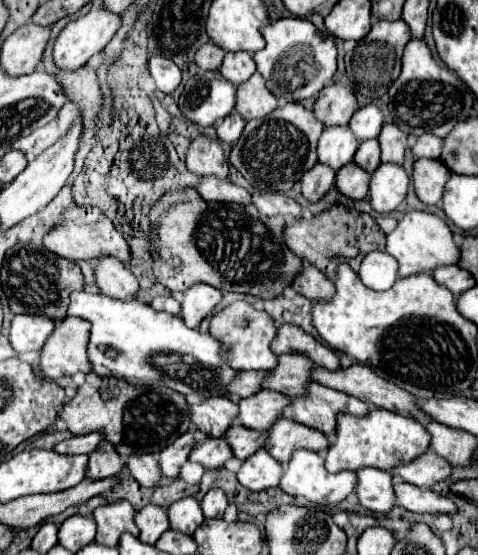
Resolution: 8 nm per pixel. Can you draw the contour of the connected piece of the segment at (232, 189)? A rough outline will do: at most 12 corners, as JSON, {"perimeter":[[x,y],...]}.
{"perimeter":[[214,176],[196,188],[210,202],[252,204],[250,194]]}

